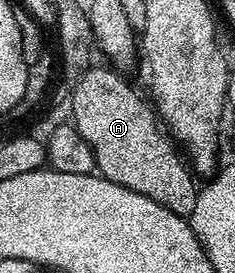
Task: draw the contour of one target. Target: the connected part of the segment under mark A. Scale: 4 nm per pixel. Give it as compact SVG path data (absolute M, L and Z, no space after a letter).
M91 66L70 93L71 112L75 115L73 126L94 149L98 175L117 186L125 186L145 198L153 198L153 202L173 210L173 214L184 218L190 217L193 206L197 206L200 185L195 184L196 177L188 161L181 155L176 141L165 131L156 109L152 105L151 108L147 105L146 98L119 73L122 71L111 66L106 67Z

